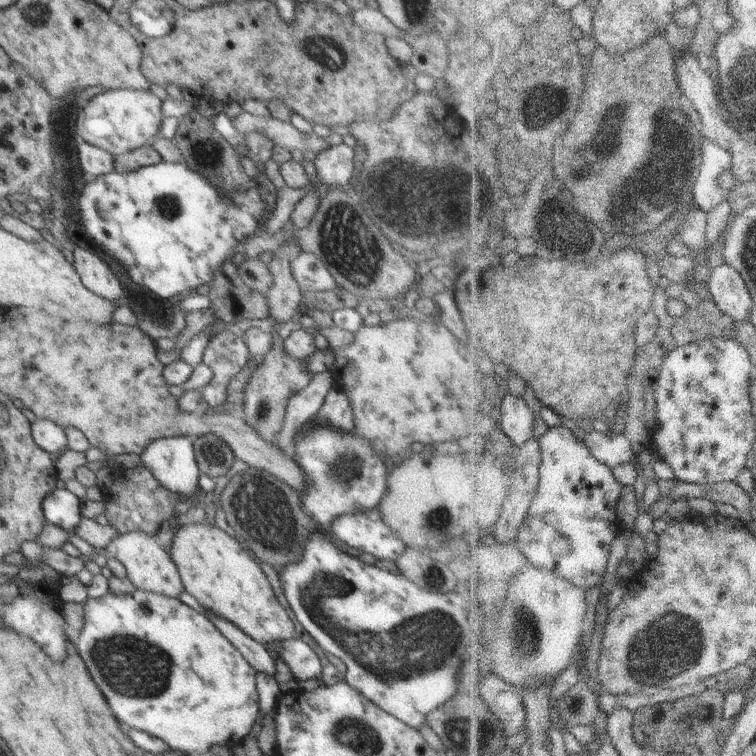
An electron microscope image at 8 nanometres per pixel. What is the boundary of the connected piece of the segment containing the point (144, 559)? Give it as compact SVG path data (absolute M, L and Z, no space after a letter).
M133 530L127 533L117 533L110 544L104 549L95 549L96 554L102 554L105 558L118 559L126 568L127 577L132 581L136 589L178 598L184 592L179 570L171 559L171 555L160 547L154 537L148 533Z

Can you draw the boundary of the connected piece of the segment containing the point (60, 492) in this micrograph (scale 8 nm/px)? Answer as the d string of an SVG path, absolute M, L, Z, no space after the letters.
M55 487L41 501L41 509L46 522L73 533L82 520L80 502L68 489Z

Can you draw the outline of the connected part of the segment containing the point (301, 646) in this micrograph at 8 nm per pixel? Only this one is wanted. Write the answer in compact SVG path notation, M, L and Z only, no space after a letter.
M294 638L283 641L280 646L280 657L287 665L293 669L296 681L319 679L322 672L320 659L306 642L302 639Z

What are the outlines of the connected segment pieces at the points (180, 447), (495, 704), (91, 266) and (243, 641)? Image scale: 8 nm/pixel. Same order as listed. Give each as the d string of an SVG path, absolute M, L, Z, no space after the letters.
M187 436L159 438L149 442L141 454L141 463L152 472L156 480L160 480L160 484L164 484L164 488L168 488L168 492L176 492L176 496L180 496L184 510L195 504L200 492L198 479L201 472L194 457L193 441Z
M491 670L482 679L480 698L489 705L498 719L503 720L507 737L525 730L528 710L524 696L525 689L522 686L504 680Z
M77 242L72 253L74 255L73 266L90 292L110 301L118 301L124 296L125 293L118 277L103 259L98 257L95 250Z
M206 610L206 616L208 616L208 620L222 633L222 636L234 645L234 648L240 652L252 668L255 668L257 672L263 672L268 674L268 676L274 677L274 674L276 674L276 664L265 645L246 635L236 624L228 622L226 618L216 616L216 612L212 614L212 612Z

